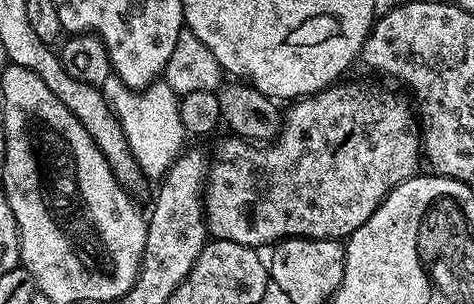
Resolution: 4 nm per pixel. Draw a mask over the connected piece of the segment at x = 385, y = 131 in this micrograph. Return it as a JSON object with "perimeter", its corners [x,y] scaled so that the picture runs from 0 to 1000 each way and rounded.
{"perimeter":[[[705,273],[692,293],[675,293],[654,319],[639,319],[616,336],[618,345],[597,372],[593,441],[580,470],[542,474],[515,464],[498,444],[475,444],[458,477],[458,493],[445,503],[441,579],[432,602],[428,658],[432,664],[432,747],[443,783],[487,799],[513,799],[536,813],[574,809],[601,780],[700,780],[705,786],[734,786],[774,720],[783,720],[787,697],[804,678],[808,655],[842,602],[882,579],[886,543],[892,543],[892,480],[884,434],[884,401],[876,382],[876,359],[861,329],[852,332],[838,306],[802,306],[795,293],[776,293],[770,280],[728,280]]]}

